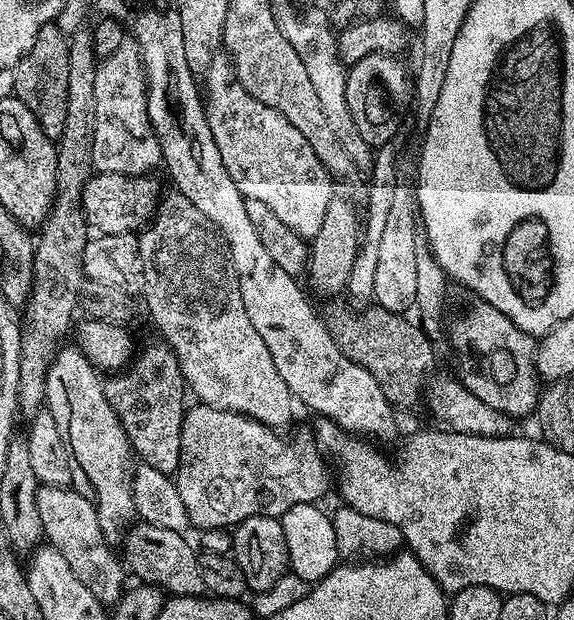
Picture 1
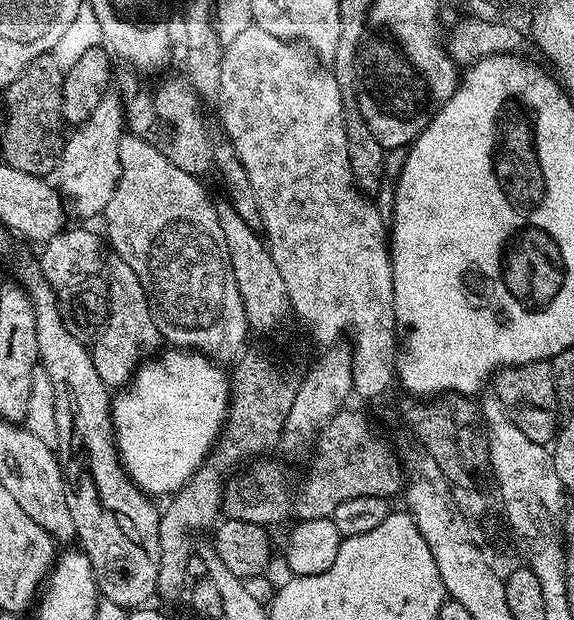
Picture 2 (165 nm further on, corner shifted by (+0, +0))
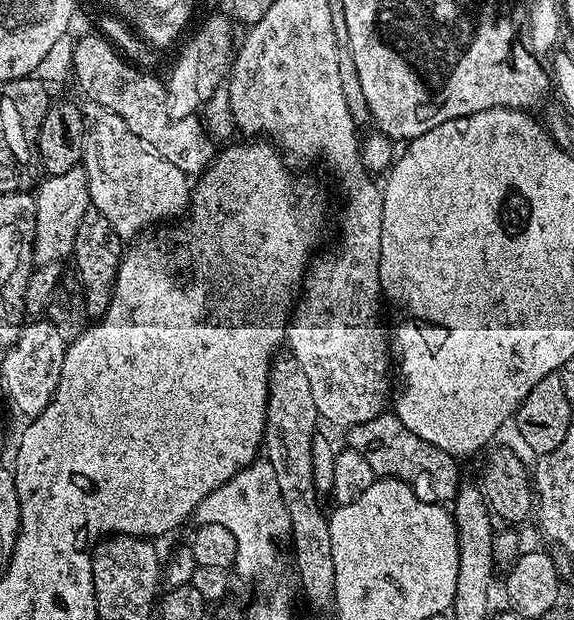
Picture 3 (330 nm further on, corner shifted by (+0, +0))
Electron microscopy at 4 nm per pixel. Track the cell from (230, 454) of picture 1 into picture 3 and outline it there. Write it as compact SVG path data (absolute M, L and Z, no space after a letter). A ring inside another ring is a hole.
M385 410L378 418L370 418L370 422L347 429L346 436L347 447L367 450L368 461L377 477L402 481L427 504L444 506L455 499L462 483L458 460L450 452L430 446L430 442L418 438L418 434L410 434L410 430L406 430L391 411Z

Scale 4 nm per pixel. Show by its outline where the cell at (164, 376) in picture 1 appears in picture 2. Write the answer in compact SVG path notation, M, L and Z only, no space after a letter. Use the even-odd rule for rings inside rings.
M109 255L106 260L106 283L108 285L108 320L103 328L95 333L90 344L94 370L98 370L98 378L109 390L120 390L136 375L145 358L159 353L162 348L162 337L156 320L146 298L146 290L142 290L142 282L138 282L138 274L118 255Z

